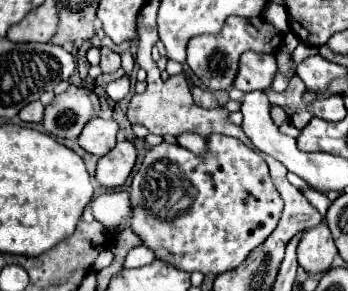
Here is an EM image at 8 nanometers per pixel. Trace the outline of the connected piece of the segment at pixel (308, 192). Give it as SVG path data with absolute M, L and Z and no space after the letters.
M304 189L302 193L308 197L308 201L310 201L322 215L326 215L326 211L328 211L328 207L330 207L330 201L328 201L326 195L320 195L320 193L314 191L314 189Z

